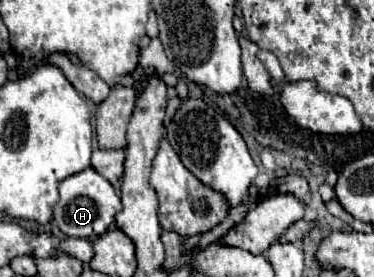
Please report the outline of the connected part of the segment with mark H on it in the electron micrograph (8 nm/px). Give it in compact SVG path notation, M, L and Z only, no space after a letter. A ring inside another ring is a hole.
M88 167L76 175L66 177L60 183L60 199L54 205L54 225L68 237L96 239L112 227L114 217L120 209L122 203L114 187L104 177L100 177L92 167Z

